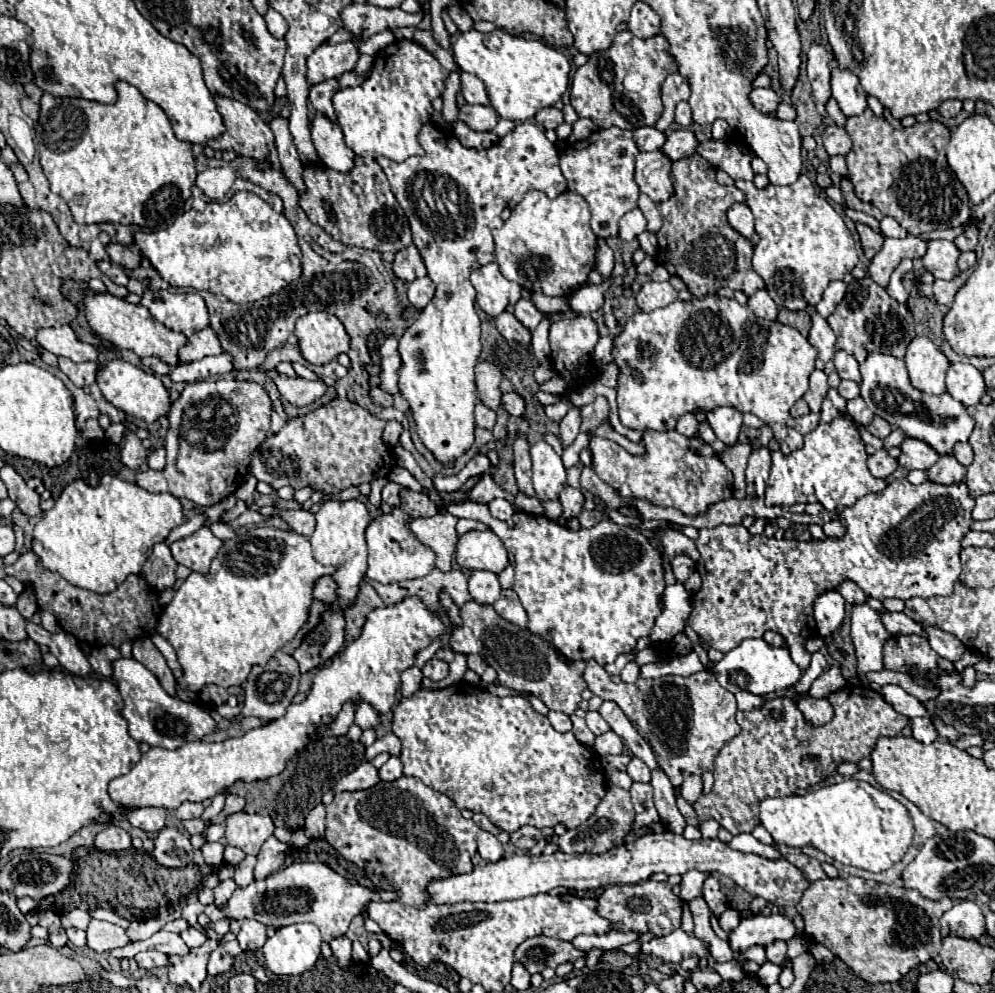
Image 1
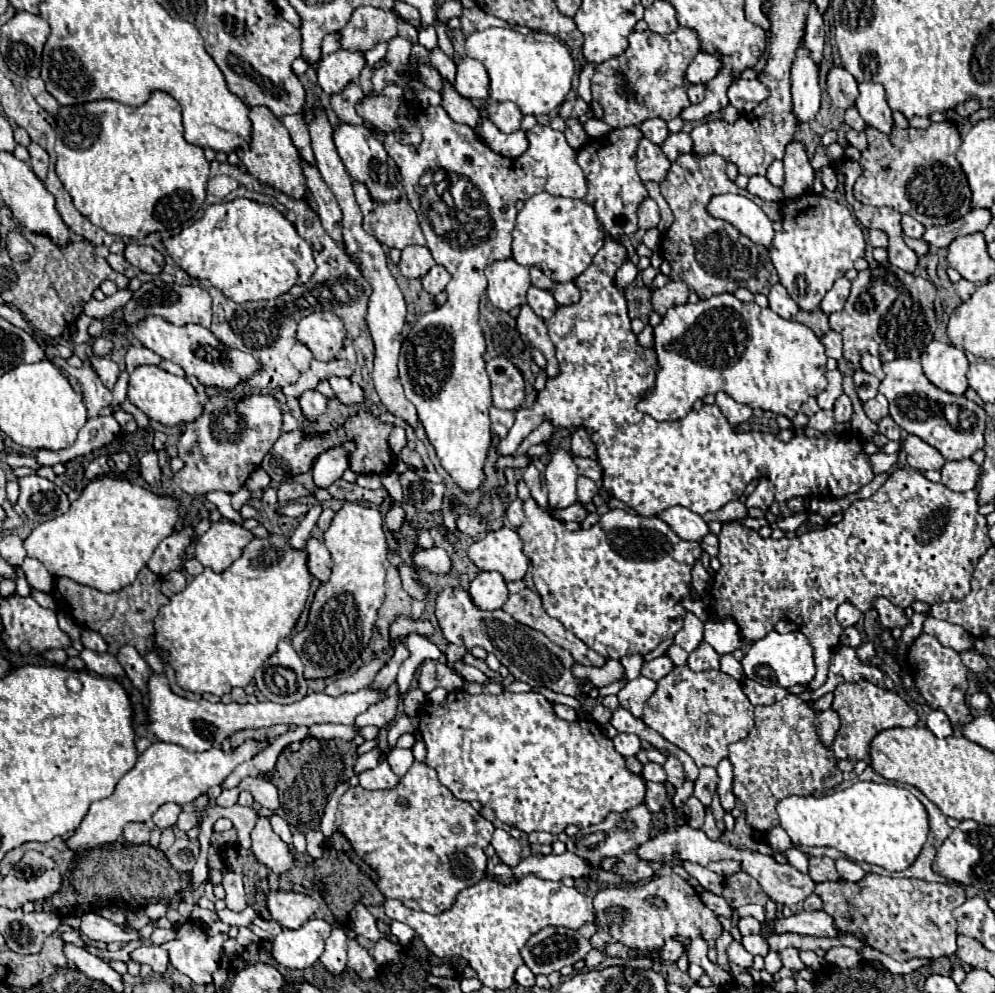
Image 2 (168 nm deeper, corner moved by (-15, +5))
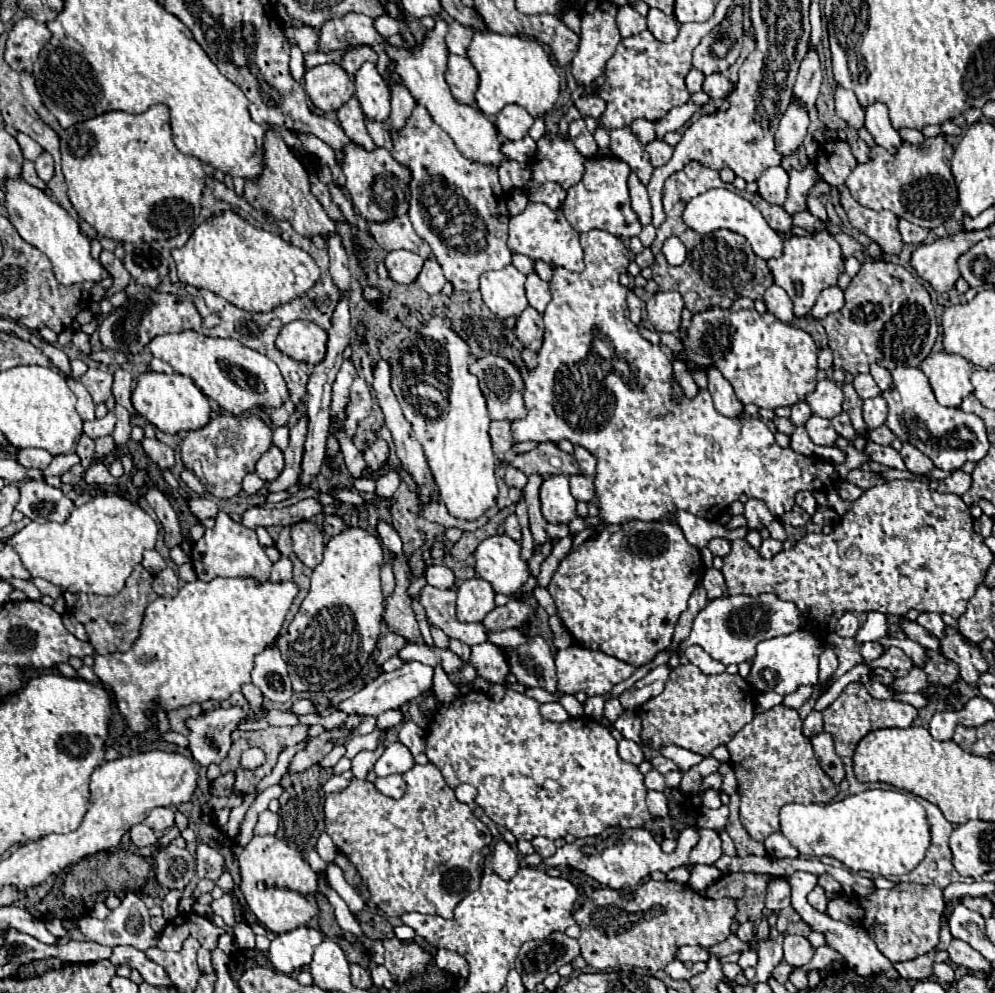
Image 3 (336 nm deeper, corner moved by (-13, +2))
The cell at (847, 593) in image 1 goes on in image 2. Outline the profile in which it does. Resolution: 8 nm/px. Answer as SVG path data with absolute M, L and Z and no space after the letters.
M876 597L876 599L874 599L874 609L880 613L880 623L882 623L884 627L888 627L888 629L894 629L894 627L904 629L904 627L908 627L908 623L910 623L910 619L906 617L906 613L904 613L900 607L892 605L892 603L890 603L888 599L884 599L884 597Z

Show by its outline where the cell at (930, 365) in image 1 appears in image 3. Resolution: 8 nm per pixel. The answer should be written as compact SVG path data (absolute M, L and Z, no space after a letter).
M936 352L922 360L920 370L928 376L936 400L942 406L958 408L960 402L972 392L970 374L972 366L966 358L948 352Z

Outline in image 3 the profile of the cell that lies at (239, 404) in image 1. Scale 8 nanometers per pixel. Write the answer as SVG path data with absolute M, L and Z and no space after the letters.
M214 412L210 422L198 430L186 432L180 444L180 458L202 486L216 498L232 498L240 494L242 478L254 472L260 456L272 446L272 428L256 414L238 418L234 414Z

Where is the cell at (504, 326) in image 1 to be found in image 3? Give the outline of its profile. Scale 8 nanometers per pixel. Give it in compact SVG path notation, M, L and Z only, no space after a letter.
M526 308L516 322L516 338L524 344L524 348L532 352L540 352L544 340L544 322L542 316L534 308Z

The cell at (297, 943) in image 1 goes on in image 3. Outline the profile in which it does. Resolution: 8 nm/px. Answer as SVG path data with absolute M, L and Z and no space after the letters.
M300 926L292 932L278 934L270 942L268 958L278 972L292 976L312 962L314 950L322 940L324 940L324 934L320 930Z

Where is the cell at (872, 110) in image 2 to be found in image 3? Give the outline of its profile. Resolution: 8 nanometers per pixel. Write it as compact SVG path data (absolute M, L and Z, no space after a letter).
M874 102L874 104L866 106L864 112L866 112L866 124L864 126L868 128L868 132L872 134L876 144L894 154L894 150L898 150L898 146L902 144L902 138L898 136L898 132L890 124L886 106L882 102Z

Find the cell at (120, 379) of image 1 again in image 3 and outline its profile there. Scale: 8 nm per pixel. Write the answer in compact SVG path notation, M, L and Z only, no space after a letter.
M144 372L138 376L136 386L132 390L132 404L138 416L152 422L158 430L166 434L178 434L180 430L196 430L206 426L210 420L210 404L208 398L194 386L194 382L182 374L162 374L162 372Z

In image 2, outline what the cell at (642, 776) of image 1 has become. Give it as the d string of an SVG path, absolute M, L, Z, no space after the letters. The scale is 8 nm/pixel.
M646 763L644 765L644 771L642 771L642 777L646 781L656 781L656 783L664 783L666 781L666 771L662 765L658 763Z

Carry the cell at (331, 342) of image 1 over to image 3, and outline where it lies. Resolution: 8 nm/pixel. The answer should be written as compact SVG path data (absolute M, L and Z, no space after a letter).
M296 320L282 328L276 346L298 362L318 364L326 356L326 342L328 334L324 328L308 320Z

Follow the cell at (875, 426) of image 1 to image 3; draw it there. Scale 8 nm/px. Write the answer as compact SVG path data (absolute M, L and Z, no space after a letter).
M878 426L878 428L870 430L870 440L876 442L876 444L880 444L880 446L888 446L888 444L892 444L894 438L896 438L896 436L892 434L892 430L890 430L888 426Z

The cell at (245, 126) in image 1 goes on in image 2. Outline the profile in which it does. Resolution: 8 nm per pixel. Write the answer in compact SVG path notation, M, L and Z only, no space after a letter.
M252 107L250 121L252 121L252 145L248 151L238 151L238 157L248 169L248 173L256 177L262 185L270 185L292 199L304 199L308 195L308 187L302 173L302 159L286 127L272 115L268 107Z

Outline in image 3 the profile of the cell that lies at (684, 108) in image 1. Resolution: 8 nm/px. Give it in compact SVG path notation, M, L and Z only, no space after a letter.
M690 70L686 76L686 88L690 94L696 94L702 90L702 82L704 82L704 74L698 74L698 70Z

